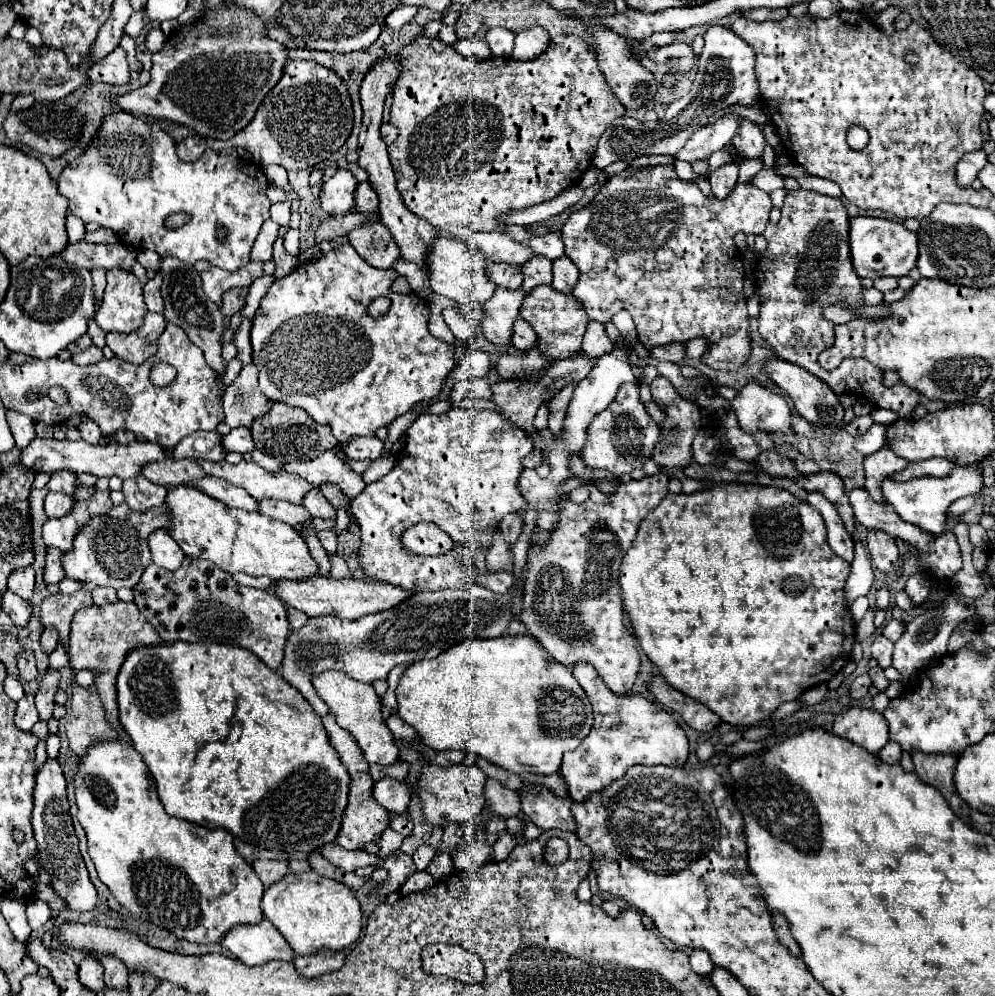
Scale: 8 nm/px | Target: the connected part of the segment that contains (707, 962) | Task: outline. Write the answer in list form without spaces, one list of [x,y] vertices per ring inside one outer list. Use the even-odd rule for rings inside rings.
[[[692,950],[690,952],[690,964],[698,974],[704,974],[704,976],[708,976],[714,968],[708,952],[702,952],[702,950]]]

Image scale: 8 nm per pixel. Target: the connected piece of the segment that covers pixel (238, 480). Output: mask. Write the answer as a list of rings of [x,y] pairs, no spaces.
[[[196,460],[200,468],[206,468],[210,476],[218,476],[238,488],[244,488],[250,496],[256,500],[262,498],[276,498],[286,500],[292,504],[302,504],[304,494],[312,488],[306,480],[282,474],[282,472],[266,472],[256,462],[242,460],[240,464],[228,464],[228,462],[206,462]]]

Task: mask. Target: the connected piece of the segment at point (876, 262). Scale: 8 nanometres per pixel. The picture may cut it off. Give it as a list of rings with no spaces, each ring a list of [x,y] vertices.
[[[856,216],[850,220],[850,254],[854,270],[860,278],[876,276],[906,276],[918,258],[918,238],[914,232],[906,230],[904,224],[886,218]]]

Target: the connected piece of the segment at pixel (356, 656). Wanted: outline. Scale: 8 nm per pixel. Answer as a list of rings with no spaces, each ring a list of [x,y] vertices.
[[[518,540],[512,546],[514,552],[514,584],[504,594],[496,594],[478,584],[466,584],[466,588],[446,588],[438,592],[418,592],[396,604],[390,610],[362,616],[358,620],[340,620],[336,616],[310,618],[304,628],[290,632],[284,652],[280,674],[292,684],[314,708],[318,718],[324,718],[326,706],[316,696],[310,678],[324,670],[344,670],[358,682],[374,682],[386,678],[394,666],[414,664],[418,660],[432,660],[468,638],[498,638],[508,632],[508,624],[514,618],[512,600],[518,596],[518,582],[522,568],[526,566],[530,540]]]

